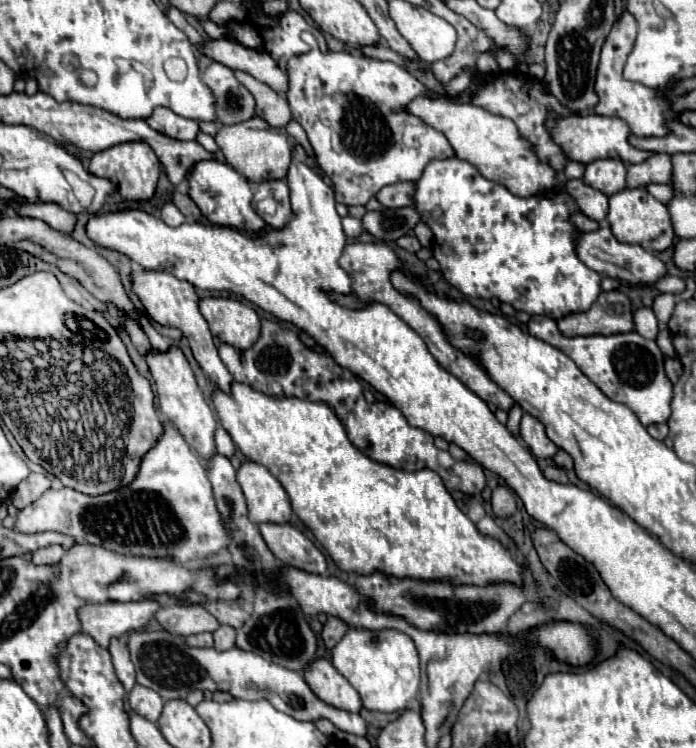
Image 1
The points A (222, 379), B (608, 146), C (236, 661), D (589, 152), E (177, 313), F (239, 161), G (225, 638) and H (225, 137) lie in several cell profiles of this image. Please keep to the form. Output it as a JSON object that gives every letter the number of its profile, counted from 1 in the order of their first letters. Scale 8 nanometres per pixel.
{"A":1,"B":2,"C":3,"D":2,"E":1,"F":4,"G":5,"H":4}

